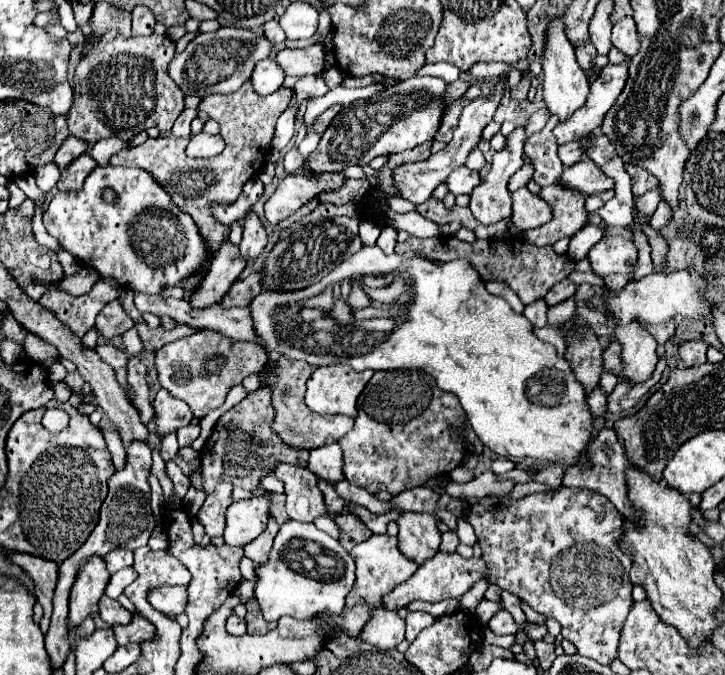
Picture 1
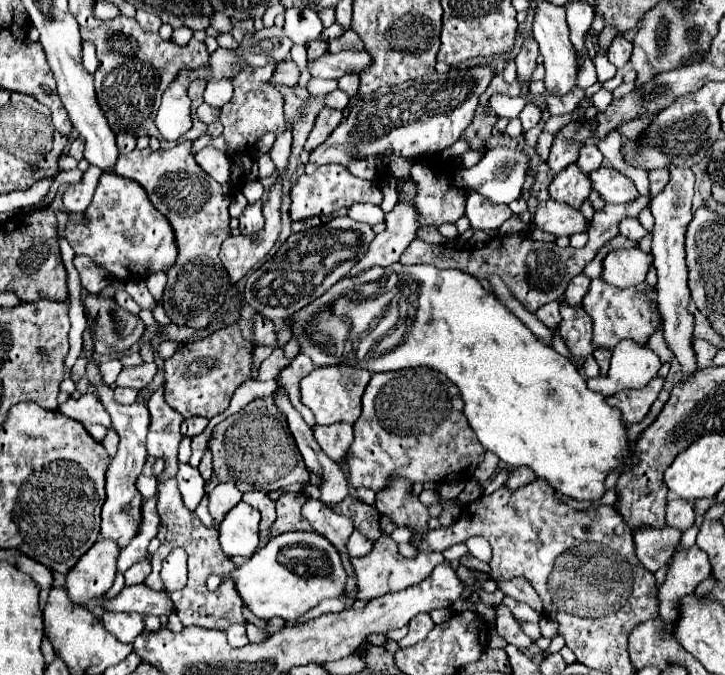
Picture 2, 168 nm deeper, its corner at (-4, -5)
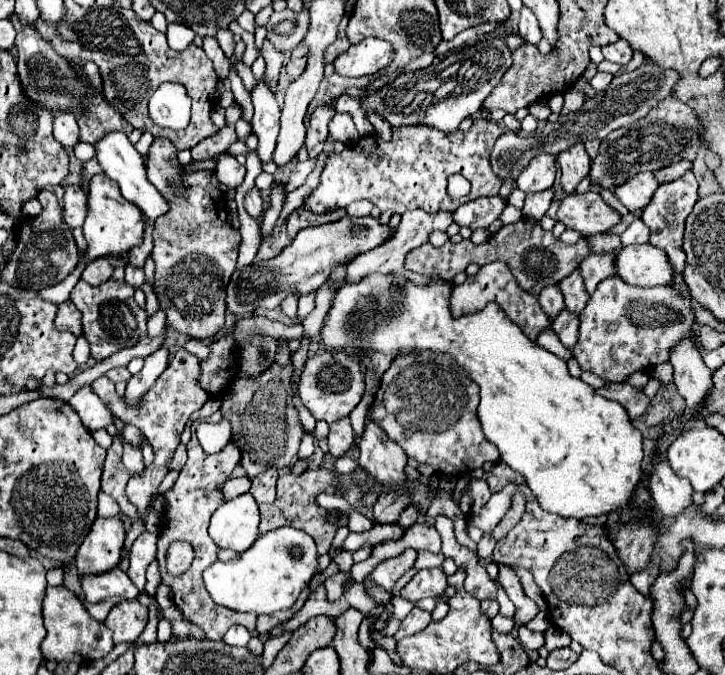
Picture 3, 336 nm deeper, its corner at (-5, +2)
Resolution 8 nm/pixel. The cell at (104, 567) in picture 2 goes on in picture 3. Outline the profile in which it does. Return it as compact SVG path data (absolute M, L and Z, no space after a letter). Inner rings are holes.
M97 518L75 558L79 574L103 574L113 570L121 558L123 542L125 530L119 518Z

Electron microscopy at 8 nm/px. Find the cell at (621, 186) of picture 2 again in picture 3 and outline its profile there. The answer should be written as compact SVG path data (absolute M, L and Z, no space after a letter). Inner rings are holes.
M639 172L635 178L623 182L623 186L615 186L613 192L629 212L635 212L643 210L649 204L657 186L659 182L651 172Z

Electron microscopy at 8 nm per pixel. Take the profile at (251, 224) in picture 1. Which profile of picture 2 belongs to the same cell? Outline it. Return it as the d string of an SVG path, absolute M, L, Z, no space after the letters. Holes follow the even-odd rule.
M262 201L250 203L240 215L240 231L242 233L258 233L262 229Z

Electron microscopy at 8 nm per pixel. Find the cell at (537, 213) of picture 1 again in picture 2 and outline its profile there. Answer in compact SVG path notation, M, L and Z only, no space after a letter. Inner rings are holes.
M550 199L538 205L534 215L534 225L556 237L560 235L570 237L574 233L586 233L590 227L590 221L586 221L586 217L578 209Z

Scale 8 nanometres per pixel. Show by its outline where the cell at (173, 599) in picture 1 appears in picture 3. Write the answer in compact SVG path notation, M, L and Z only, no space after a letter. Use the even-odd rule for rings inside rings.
M113 568L109 572L97 574L97 576L83 576L81 586L83 586L85 598L89 602L101 602L101 600L111 598L111 596L135 600L139 596L135 584L119 568Z

